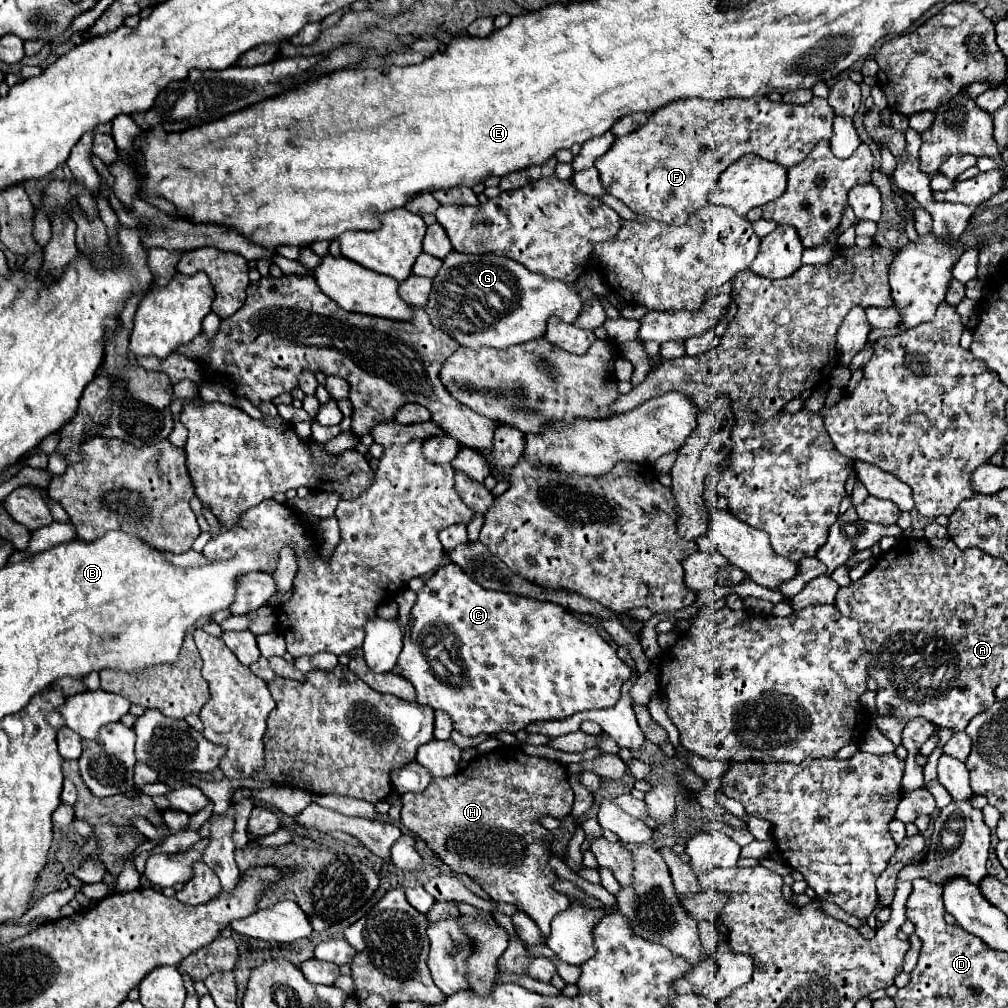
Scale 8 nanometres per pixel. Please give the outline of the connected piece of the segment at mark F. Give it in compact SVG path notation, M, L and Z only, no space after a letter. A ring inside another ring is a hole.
M766 96L752 98L726 98L726 100L702 100L688 98L676 100L654 114L650 114L648 124L636 132L616 138L612 148L596 160L600 180L606 190L620 198L632 212L648 216L652 220L682 226L686 220L708 204L708 192L714 188L718 176L744 154L756 154L764 160L776 162L790 168L806 158L810 148L818 140L828 140L832 132L834 110L824 98L812 98L804 106L792 106L784 102L772 102Z

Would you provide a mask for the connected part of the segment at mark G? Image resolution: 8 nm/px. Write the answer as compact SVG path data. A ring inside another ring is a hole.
M452 250L450 256L444 258L440 272L432 280L432 292L426 304L426 314L430 316L430 322L436 328L446 332L460 346L466 346L470 350L480 350L484 346L502 350L514 344L542 338L546 330L546 320L550 316L558 316L562 322L574 322L582 306L584 300L578 296L576 290L572 290L572 286L560 280L546 280L538 274L532 274L522 264L510 258L502 258L496 254L476 256L476 254L462 254Z

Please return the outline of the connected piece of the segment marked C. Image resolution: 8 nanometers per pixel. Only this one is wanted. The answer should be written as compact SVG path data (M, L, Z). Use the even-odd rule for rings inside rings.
M446 564L446 566L438 568L430 576L430 580L418 590L418 598L412 606L410 622L408 622L406 636L404 636L404 648L398 656L398 666L402 670L402 676L412 682L414 690L416 690L416 702L428 704L434 710L446 712L454 722L454 730L464 736L478 736L482 732L486 732L486 734L496 734L496 732L516 734L518 730L524 730L528 724L538 722L538 720L564 720L576 712L584 712L584 710L592 710L592 708L610 708L618 702L620 688L630 678L630 668L616 656L616 650L598 634L596 626L582 622L580 618L570 614L566 608L552 604L552 602L538 602L538 600L524 598L524 596L486 590L486 588L478 586L470 576L466 576L456 564Z

